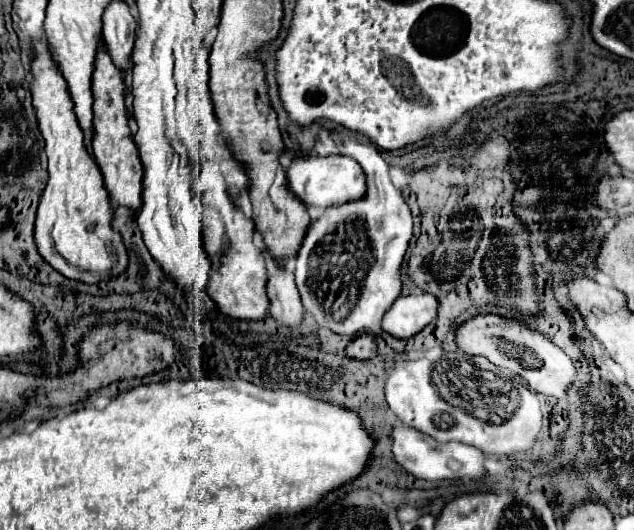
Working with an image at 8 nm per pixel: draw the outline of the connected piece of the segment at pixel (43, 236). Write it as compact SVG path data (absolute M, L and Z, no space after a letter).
M45 40L43 44L45 46L39 48L37 54L33 54L33 62L29 64L29 72L33 76L33 106L49 158L49 182L37 208L35 242L41 256L53 268L57 268L55 254L75 266L75 270L59 270L63 276L95 284L111 276L111 268L117 260L115 250L109 248L111 240L115 238L115 230L111 228L109 194L103 186L101 170L87 150L77 116L73 114L73 100L69 98L69 90L65 90L65 78L61 78L61 70L57 70L57 64L53 62L53 54L49 54L49 46Z

